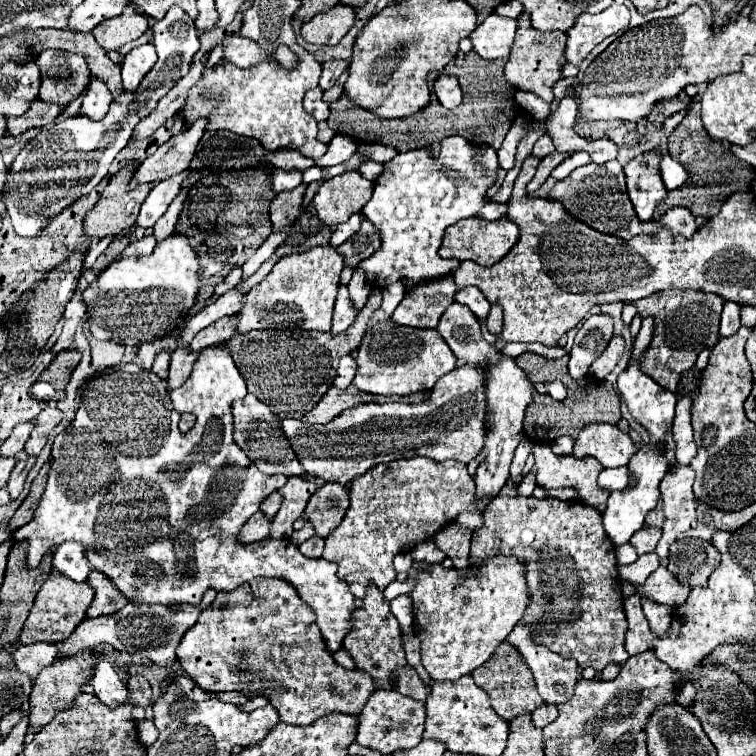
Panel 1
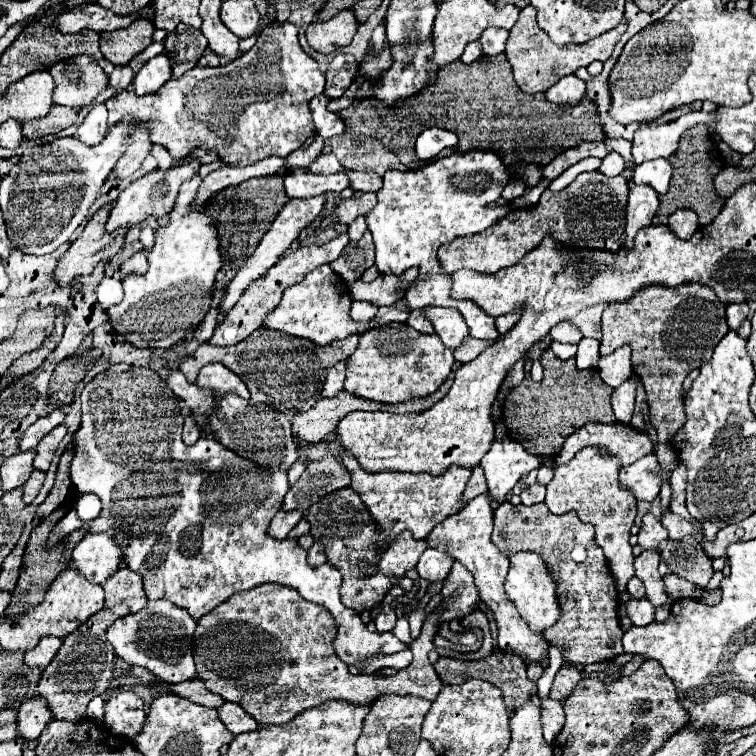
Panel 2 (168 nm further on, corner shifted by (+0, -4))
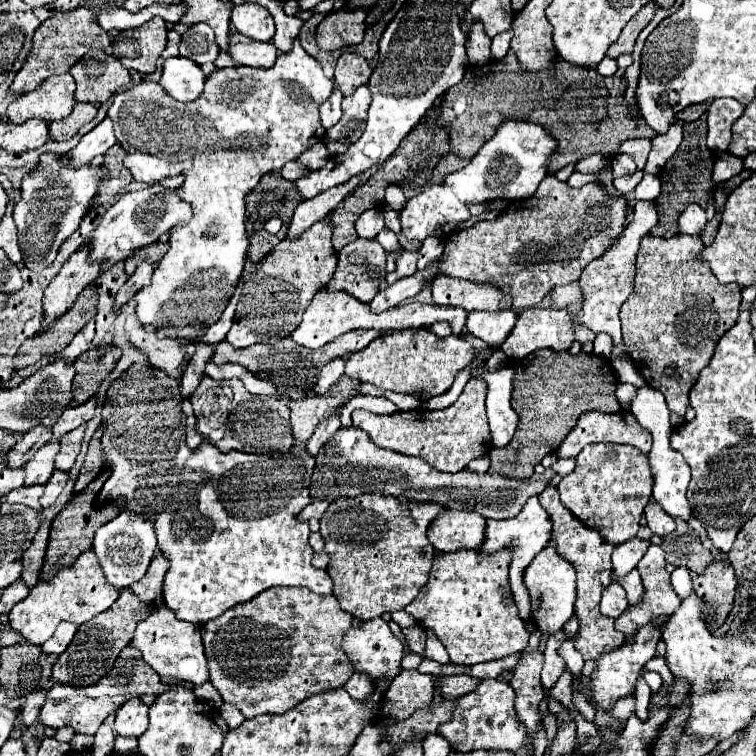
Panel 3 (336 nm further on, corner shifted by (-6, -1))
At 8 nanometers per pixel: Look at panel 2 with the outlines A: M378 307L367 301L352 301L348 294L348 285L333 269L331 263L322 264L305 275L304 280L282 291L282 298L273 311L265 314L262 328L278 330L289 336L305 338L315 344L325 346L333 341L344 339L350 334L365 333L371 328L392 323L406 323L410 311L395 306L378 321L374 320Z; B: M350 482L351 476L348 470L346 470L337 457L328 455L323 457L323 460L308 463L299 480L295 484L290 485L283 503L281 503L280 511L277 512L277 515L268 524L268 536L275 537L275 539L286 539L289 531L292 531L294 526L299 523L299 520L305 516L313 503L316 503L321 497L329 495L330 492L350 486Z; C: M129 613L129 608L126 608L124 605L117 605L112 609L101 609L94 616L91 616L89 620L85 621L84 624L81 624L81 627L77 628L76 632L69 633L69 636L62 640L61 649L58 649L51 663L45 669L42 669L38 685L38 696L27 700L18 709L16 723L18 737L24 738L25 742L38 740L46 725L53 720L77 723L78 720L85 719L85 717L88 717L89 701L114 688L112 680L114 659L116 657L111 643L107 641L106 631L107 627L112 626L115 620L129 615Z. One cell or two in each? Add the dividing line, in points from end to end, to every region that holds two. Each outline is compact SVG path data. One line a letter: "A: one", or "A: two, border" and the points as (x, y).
A: two, border (352, 301), (349, 307), (349, 316), (355, 322), (364, 322), (372, 319)
B: two, border (280, 511), (300, 509), (305, 513)
C: two, border (37, 696), (46, 703), (54, 719)

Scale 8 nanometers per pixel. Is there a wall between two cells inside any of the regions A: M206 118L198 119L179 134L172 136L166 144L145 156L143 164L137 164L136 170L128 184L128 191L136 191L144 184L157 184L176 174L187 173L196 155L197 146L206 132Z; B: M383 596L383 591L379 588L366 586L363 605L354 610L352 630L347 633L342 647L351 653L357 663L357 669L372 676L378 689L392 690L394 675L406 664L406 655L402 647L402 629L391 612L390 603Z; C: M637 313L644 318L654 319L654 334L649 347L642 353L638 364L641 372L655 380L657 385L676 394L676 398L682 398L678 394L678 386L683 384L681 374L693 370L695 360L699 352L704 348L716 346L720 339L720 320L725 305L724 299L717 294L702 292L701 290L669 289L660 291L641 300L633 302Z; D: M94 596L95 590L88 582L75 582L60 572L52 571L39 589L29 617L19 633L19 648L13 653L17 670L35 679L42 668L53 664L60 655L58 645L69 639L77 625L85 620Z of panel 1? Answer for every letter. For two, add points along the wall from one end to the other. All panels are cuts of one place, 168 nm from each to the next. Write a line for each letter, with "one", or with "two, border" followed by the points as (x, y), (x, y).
A: one
B: one
C: one
D: two, border (19, 645), (36, 641), (47, 641), (57, 645)

